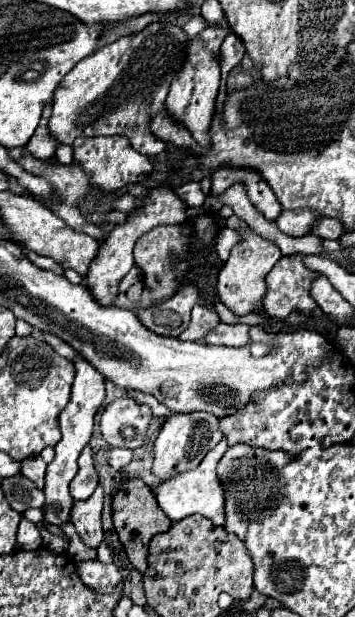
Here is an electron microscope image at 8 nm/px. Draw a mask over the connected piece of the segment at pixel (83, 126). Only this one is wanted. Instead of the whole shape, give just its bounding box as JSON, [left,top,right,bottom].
[49,22,187,156]

